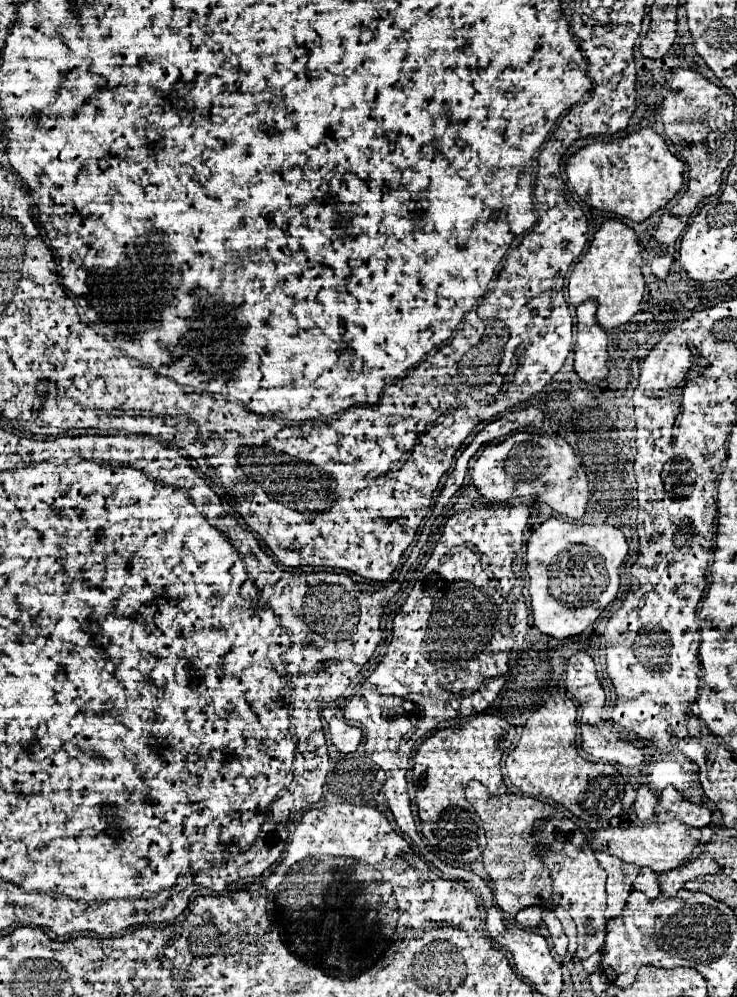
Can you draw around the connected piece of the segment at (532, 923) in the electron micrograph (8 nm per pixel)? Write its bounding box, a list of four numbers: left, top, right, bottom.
[515,905,543,927]

